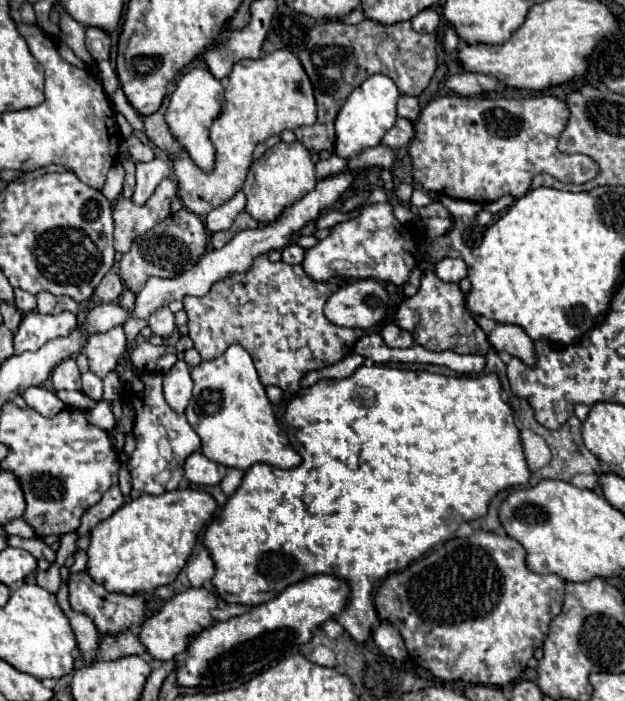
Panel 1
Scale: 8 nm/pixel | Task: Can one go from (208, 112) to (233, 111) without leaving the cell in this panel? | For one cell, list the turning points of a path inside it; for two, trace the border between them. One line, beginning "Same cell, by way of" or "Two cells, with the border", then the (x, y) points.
Two cells, with the border (213, 167), (215, 148), (209, 137), (209, 129), (223, 110), (225, 101), (224, 84)

